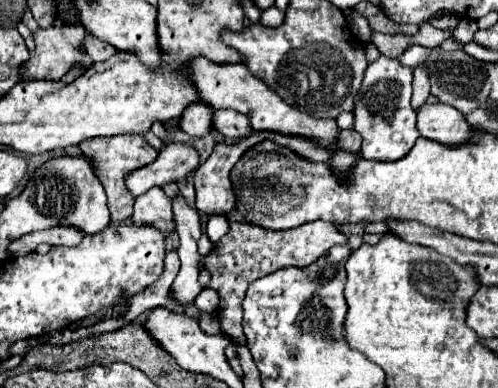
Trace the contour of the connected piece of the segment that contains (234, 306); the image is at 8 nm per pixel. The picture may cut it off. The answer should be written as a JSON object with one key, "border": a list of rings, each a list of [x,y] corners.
{"border":[[[229,220],[229,232],[217,242],[217,248],[205,256],[205,268],[209,270],[211,274],[211,280],[207,284],[207,288],[213,288],[217,294],[219,294],[219,308],[217,308],[217,320],[221,324],[221,332],[223,336],[235,340],[237,344],[247,344],[247,338],[243,334],[243,328],[241,328],[241,300],[245,296],[245,288],[253,282],[253,280],[259,280],[259,276],[265,276],[265,274],[271,274],[279,268],[285,268],[285,266],[307,266],[311,262],[315,262],[321,254],[325,254],[331,246],[335,244],[345,244],[347,238],[329,222],[323,222],[323,220],[317,220],[317,222],[309,222],[309,224],[303,224],[303,226],[297,226],[297,228],[291,228],[291,230],[267,230],[267,228],[261,228],[257,224],[249,224],[249,222],[237,222],[237,220]]]}

